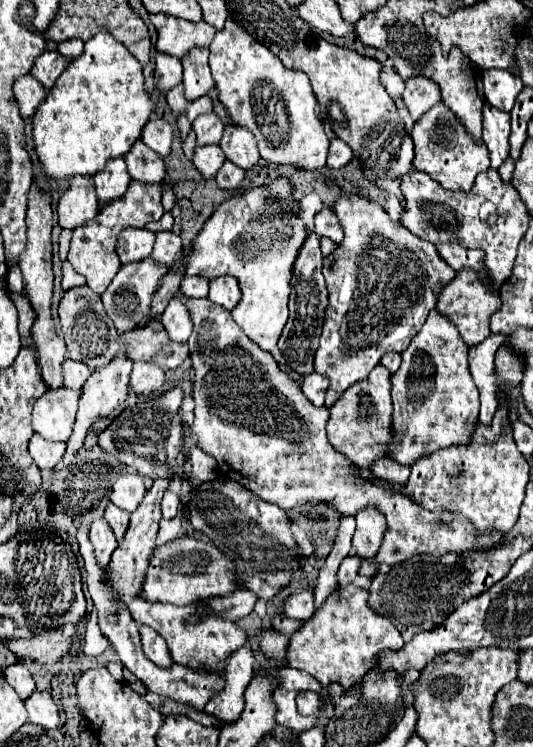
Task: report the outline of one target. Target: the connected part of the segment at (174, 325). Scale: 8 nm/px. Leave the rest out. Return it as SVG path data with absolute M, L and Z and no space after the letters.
M172 298L166 306L166 310L160 316L160 322L164 326L164 330L168 332L168 338L178 342L178 344L186 344L188 336L192 332L192 322L188 320L188 310L184 308L184 304L180 304L180 300Z

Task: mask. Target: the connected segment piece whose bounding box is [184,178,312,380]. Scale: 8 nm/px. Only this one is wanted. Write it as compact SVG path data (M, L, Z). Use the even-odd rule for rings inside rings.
M284 178L222 202L200 228L188 254L184 276L204 276L208 280L224 274L234 276L240 282L242 300L232 310L232 318L252 342L268 350L280 368L298 380L300 376L284 364L276 340L288 320L292 260L296 260L296 248L300 248L304 232L312 228L312 214L298 212L298 202L290 196L290 190L290 182Z

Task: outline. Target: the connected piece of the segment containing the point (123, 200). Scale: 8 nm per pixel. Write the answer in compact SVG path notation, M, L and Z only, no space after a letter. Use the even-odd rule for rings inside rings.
M132 180L124 196L120 196L118 200L112 200L112 204L106 204L94 220L74 230L72 246L68 252L68 262L88 280L88 286L94 292L102 294L112 282L112 276L116 276L116 272L120 270L120 260L117 254L117 238L120 228L124 226L144 228L148 222L158 220L164 214L164 208L160 204L160 194L162 192L158 184L146 184L146 182Z

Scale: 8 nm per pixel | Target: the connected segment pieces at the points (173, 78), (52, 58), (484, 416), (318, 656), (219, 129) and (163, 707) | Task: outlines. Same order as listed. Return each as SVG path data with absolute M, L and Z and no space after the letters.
M156 54L156 68L154 68L154 84L160 94L166 94L174 86L182 82L182 62L174 56Z
M46 50L40 58L36 58L30 74L48 90L48 88L52 88L52 84L56 82L56 78L64 72L66 62L68 60L60 52Z
M492 334L480 346L470 346L470 372L480 390L480 422L490 424L496 412L496 370L494 370L494 354L496 348L504 342L504 336Z
M366 588L334 590L314 612L314 616L290 638L288 664L292 668L310 672L322 686L340 682L348 688L376 664L380 650L402 648L402 634L388 618L374 612L374 608L368 604L368 594L370 592Z
M202 114L192 122L192 128L196 132L196 146L206 144L218 144L224 132L224 124L220 124L220 118L216 114Z
M124 668L124 680L126 680L144 700L148 700L148 702L152 704L152 708L156 708L162 716L172 716L172 714L174 714L174 716L188 716L188 718L194 720L194 722L220 728L220 724L218 724L212 716L208 716L208 714L204 714L204 712L198 712L198 710L194 710L194 708L188 706L188 704L182 704L182 702L176 702L176 700L168 700L168 698L164 698L164 696L160 696L160 694L154 694L154 692L148 690L144 684L140 684L140 680L138 680L128 668Z

